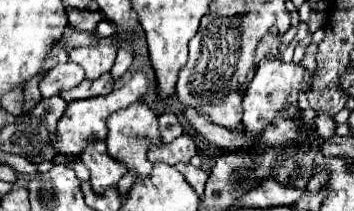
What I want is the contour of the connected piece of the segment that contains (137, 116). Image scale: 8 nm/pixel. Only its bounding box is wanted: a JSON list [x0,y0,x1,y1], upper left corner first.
[105,103,161,181]

